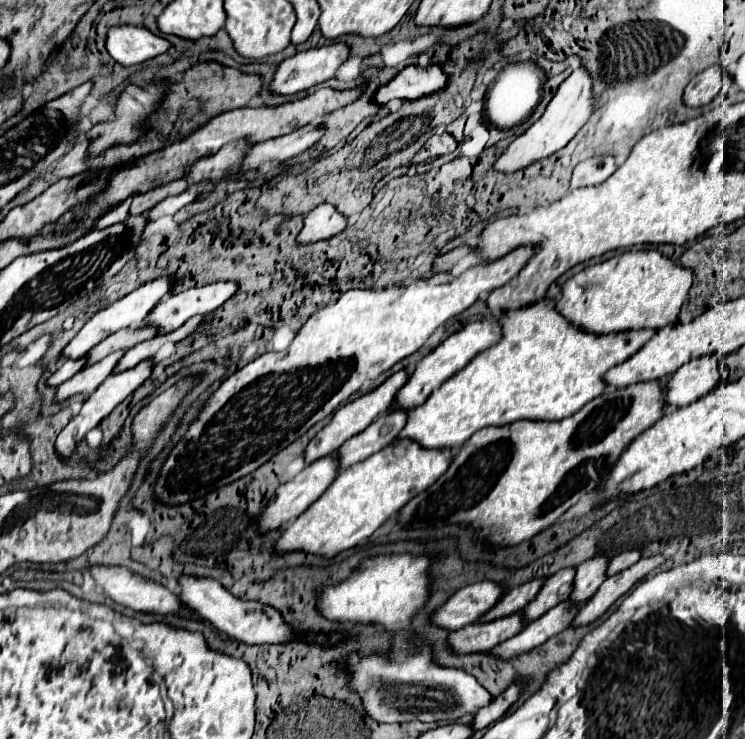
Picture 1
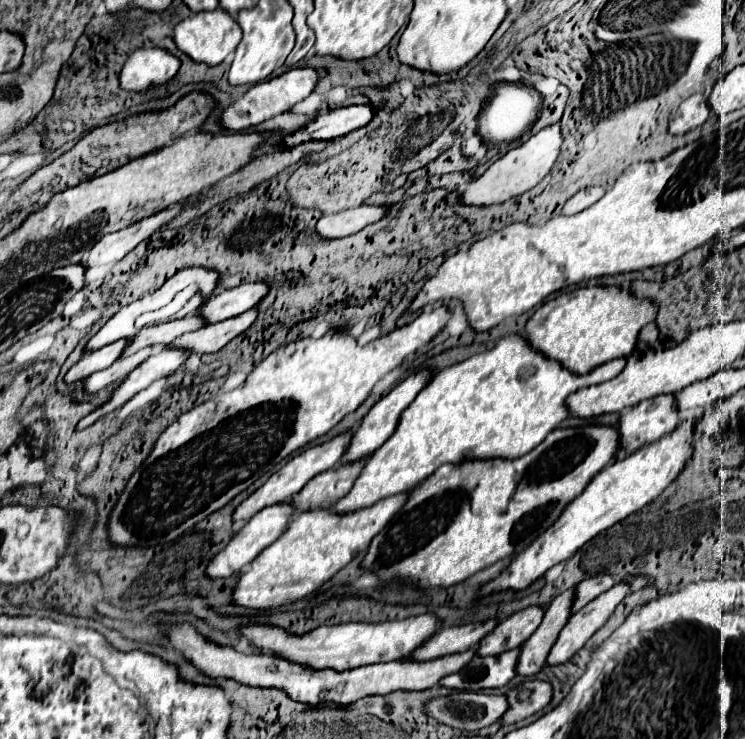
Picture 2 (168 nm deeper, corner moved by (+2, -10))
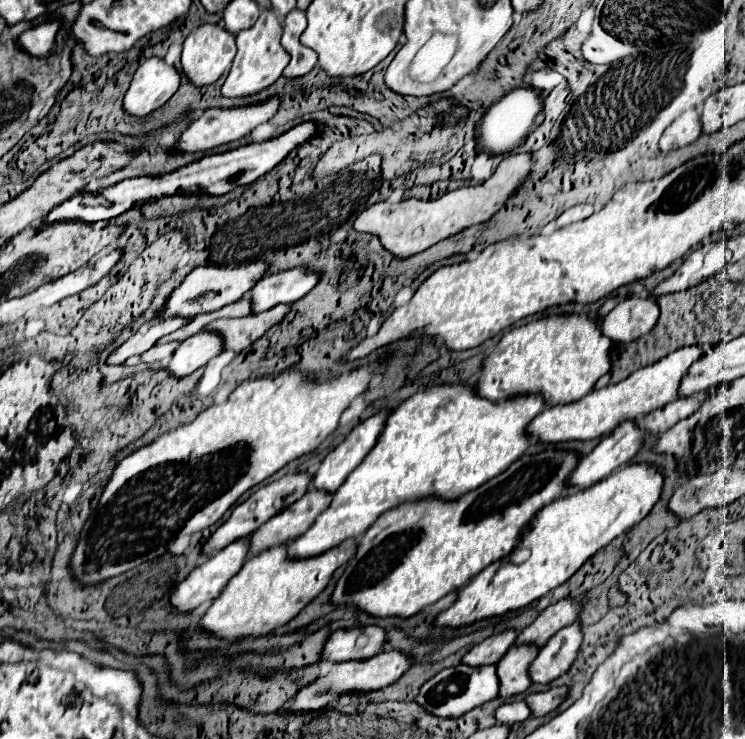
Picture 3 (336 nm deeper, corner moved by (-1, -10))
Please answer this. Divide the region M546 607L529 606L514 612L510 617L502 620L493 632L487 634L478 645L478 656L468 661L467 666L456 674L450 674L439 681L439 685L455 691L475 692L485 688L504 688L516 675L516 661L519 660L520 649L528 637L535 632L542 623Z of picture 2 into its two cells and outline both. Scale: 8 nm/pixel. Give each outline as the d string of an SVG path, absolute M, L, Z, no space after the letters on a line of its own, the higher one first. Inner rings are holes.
M529 606L502 620L478 645L479 656L497 656L527 641L542 623L546 607Z
M522 645L497 656L477 656L456 674L450 674L439 681L439 685L455 691L475 692L485 688L504 688L516 675L516 661L519 660Z

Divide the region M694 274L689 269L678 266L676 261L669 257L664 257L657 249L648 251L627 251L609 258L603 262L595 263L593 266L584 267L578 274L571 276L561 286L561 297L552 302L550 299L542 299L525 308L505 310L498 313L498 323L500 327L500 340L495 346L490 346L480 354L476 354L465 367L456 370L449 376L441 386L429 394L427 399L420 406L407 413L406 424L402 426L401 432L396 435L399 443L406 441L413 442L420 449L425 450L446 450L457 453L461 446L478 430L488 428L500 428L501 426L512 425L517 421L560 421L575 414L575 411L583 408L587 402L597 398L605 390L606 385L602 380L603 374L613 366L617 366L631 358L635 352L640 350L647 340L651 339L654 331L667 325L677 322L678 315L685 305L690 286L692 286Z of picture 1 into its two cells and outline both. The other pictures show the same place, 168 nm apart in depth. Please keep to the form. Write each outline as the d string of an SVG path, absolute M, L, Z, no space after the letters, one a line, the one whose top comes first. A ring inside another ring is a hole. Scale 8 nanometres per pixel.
M657 249L627 251L593 266L584 267L561 286L561 297L554 301L555 310L570 323L584 332L595 335L615 334L623 331L650 329L657 331L677 322L685 305L694 274L678 266L676 261L664 257Z
M546 298L525 308L500 311L497 315L500 327L497 344L476 354L465 367L456 370L433 390L423 404L407 413L406 424L396 435L399 443L410 441L420 449L457 453L478 430L500 428L517 421L553 422L568 418L601 395L606 388L602 376L607 370L631 358L654 334L650 329L603 336L589 334L570 326L555 310L552 300Z

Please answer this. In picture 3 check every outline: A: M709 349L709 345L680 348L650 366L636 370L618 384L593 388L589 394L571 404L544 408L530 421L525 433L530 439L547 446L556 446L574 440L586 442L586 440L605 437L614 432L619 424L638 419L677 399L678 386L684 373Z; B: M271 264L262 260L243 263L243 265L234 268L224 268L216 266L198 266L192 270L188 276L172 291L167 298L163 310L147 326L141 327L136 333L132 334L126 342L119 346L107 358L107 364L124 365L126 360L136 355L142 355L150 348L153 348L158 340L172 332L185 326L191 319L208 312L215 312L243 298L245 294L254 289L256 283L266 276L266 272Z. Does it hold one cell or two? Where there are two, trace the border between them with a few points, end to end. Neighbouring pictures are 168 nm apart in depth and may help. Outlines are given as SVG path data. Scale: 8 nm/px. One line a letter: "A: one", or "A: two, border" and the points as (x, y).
A: one
B: two, border (160, 315), (180, 315), (190, 319)

